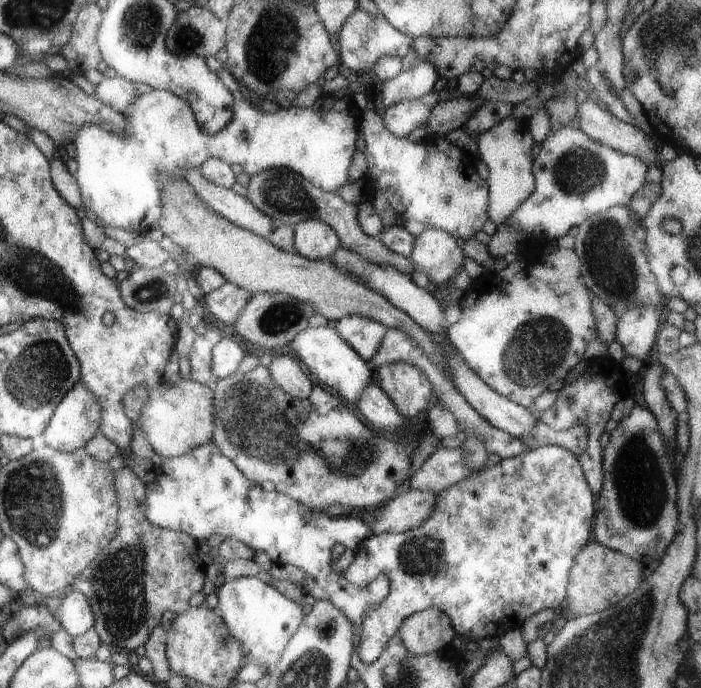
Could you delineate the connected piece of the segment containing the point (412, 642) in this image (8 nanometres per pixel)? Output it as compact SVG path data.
M433 607L411 613L403 619L397 632L403 646L413 654L442 649L456 635L445 614Z

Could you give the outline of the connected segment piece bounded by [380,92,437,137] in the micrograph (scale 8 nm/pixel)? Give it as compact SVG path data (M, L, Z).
M433 92L416 99L396 102L383 108L380 115L384 127L396 137L407 137L407 134L430 117L431 109L436 105L437 96Z

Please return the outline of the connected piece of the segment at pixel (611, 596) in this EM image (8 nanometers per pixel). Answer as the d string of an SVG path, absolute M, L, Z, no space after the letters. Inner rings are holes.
M589 540L575 555L565 589L567 608L575 616L601 612L633 592L643 580L643 563Z

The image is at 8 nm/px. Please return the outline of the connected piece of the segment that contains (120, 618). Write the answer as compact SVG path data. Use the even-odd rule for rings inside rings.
M129 468L117 470L113 484L119 506L117 532L109 544L89 562L89 566L73 579L69 590L79 591L89 602L94 616L92 629L97 633L100 642L105 642L112 650L131 653L145 642L151 630L159 626L163 612L169 610L179 614L189 607L189 596L203 586L207 566L199 558L195 539L179 531L151 526L143 520L141 500L146 490L143 490L143 482L139 482L139 478Z

